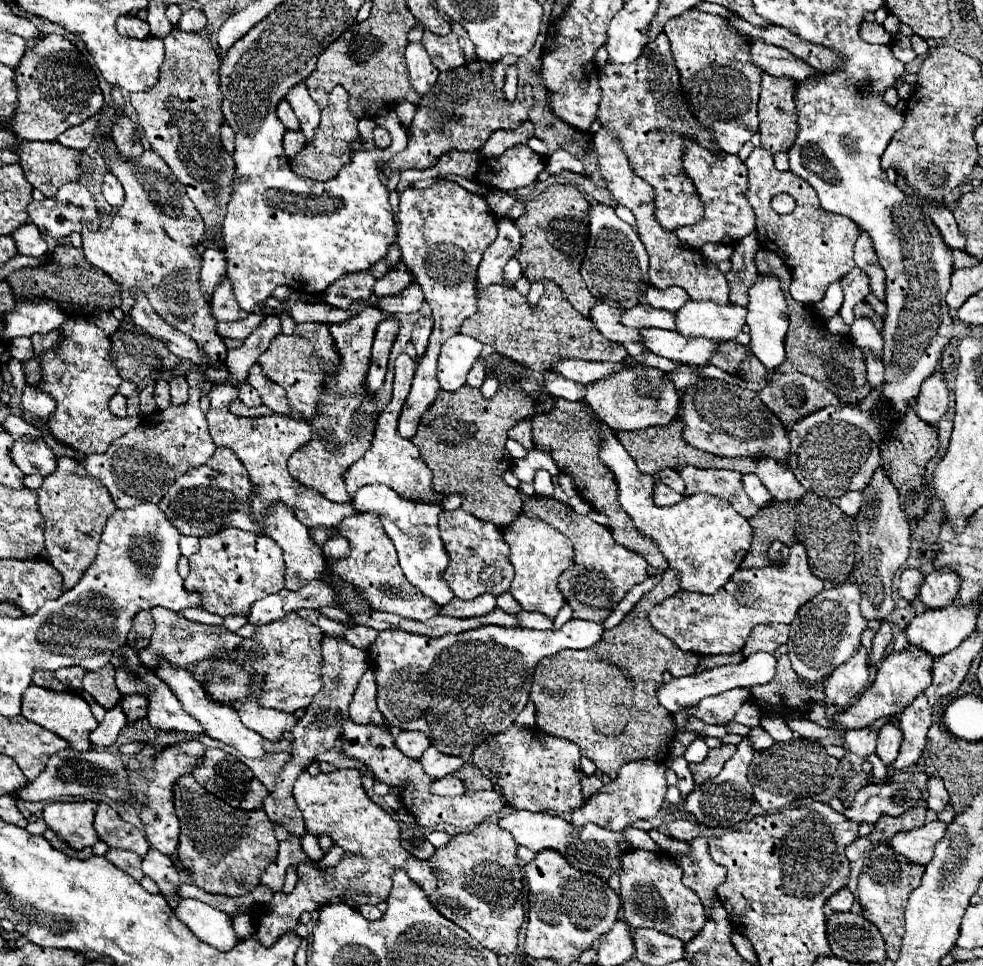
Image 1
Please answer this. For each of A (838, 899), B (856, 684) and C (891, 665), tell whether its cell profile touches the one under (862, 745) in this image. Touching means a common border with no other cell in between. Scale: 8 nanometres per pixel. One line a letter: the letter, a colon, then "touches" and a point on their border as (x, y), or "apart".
A: apart
B: apart
C: touches (855, 729)

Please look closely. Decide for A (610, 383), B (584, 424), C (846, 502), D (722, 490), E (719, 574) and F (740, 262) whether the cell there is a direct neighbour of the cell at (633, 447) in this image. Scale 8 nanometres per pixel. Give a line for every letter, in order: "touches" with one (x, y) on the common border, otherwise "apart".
A: touches (648, 427)
B: apart
C: apart
D: touches (711, 468)
E: touches (631, 456)
F: apart

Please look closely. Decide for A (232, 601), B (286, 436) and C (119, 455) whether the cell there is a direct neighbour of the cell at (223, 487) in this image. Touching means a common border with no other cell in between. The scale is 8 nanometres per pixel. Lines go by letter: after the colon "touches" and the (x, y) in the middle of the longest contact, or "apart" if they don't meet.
A: touches (233, 527)
B: touches (251, 483)
C: touches (185, 473)

